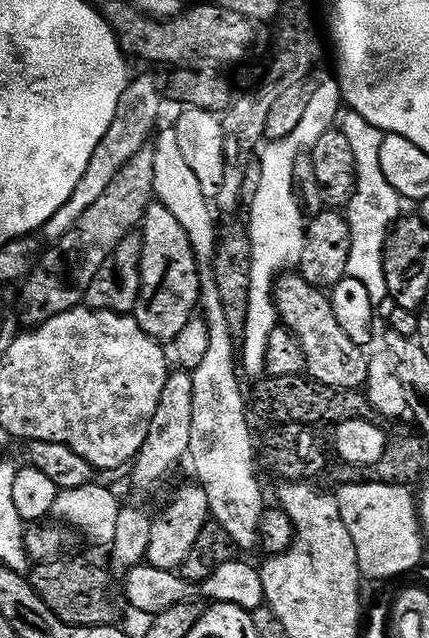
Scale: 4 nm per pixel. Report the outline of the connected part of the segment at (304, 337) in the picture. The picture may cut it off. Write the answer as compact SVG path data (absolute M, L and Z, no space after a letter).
M299 274L280 277L275 288L275 299L279 305L280 323L290 328L296 334L299 346L303 346L308 375L327 386L364 389L369 356L366 349L347 338L343 326L339 326L332 299L322 289L311 286L311 282L307 282Z

